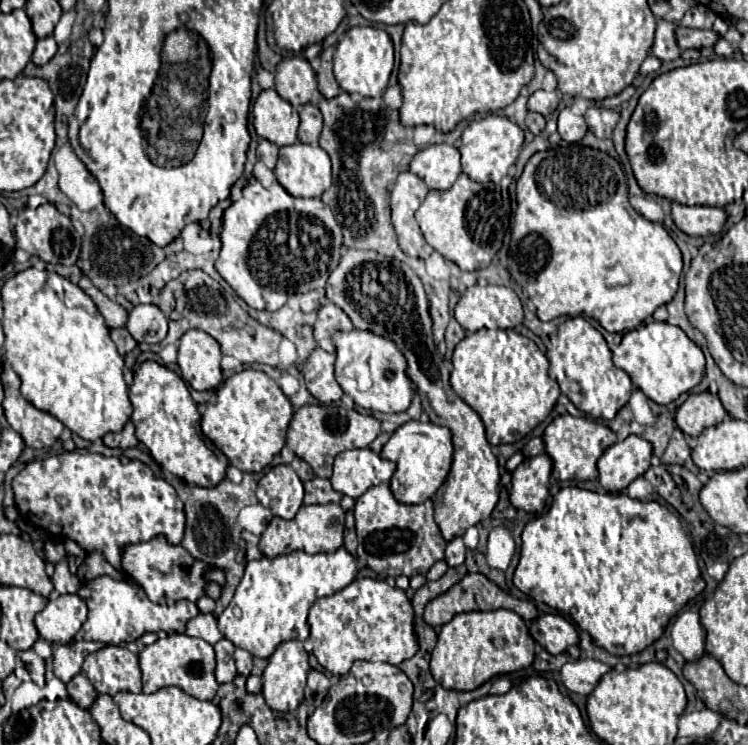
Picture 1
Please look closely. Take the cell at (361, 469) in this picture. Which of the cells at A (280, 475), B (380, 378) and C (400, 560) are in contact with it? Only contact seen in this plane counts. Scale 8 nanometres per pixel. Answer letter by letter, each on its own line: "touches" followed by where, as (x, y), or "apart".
A: apart
B: apart
C: touches (370, 488)

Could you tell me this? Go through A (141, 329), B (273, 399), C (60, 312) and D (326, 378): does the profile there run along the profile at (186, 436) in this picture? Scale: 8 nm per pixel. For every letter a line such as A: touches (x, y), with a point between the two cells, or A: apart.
A: apart
B: touches (201, 431)
C: touches (129, 401)
D: apart

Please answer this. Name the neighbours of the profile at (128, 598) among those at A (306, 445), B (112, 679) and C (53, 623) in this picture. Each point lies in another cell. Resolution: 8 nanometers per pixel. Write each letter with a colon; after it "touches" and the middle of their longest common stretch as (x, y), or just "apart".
A: apart
B: touches (115, 644)
C: touches (86, 614)

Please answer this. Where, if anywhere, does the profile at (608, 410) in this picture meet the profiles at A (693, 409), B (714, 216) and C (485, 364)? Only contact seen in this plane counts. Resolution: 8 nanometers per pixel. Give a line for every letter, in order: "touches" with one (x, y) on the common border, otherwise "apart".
A: apart
B: apart
C: touches (549, 374)

